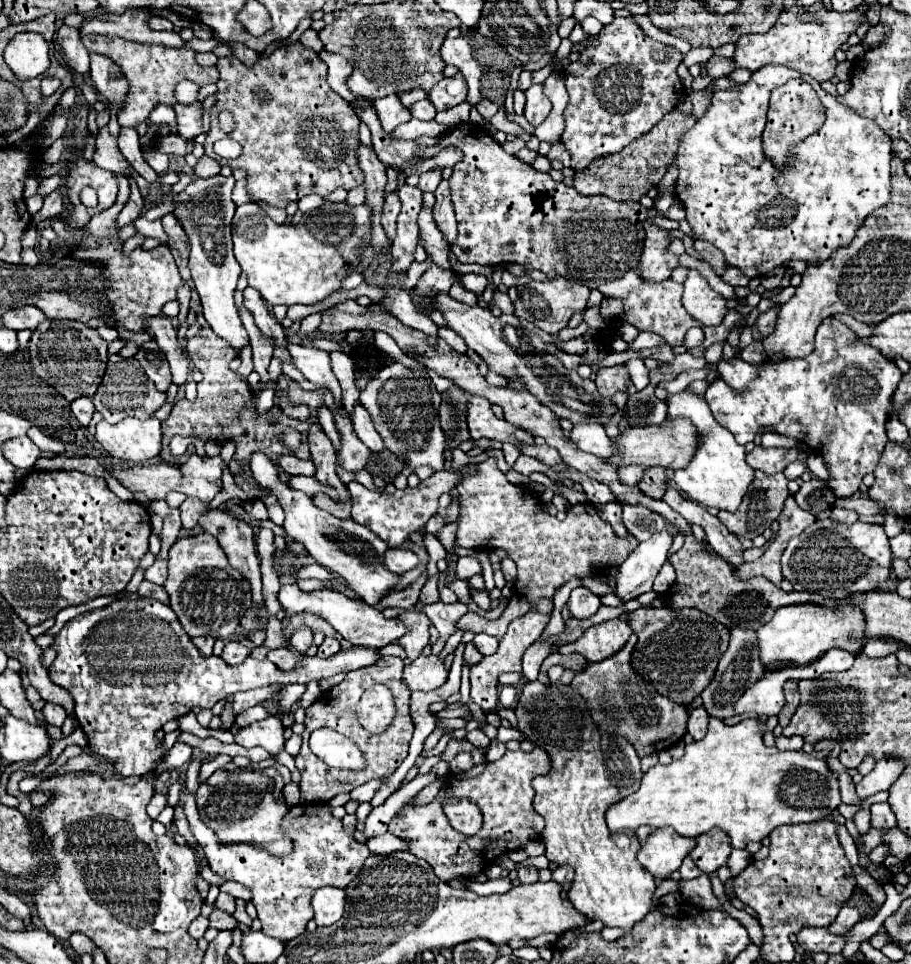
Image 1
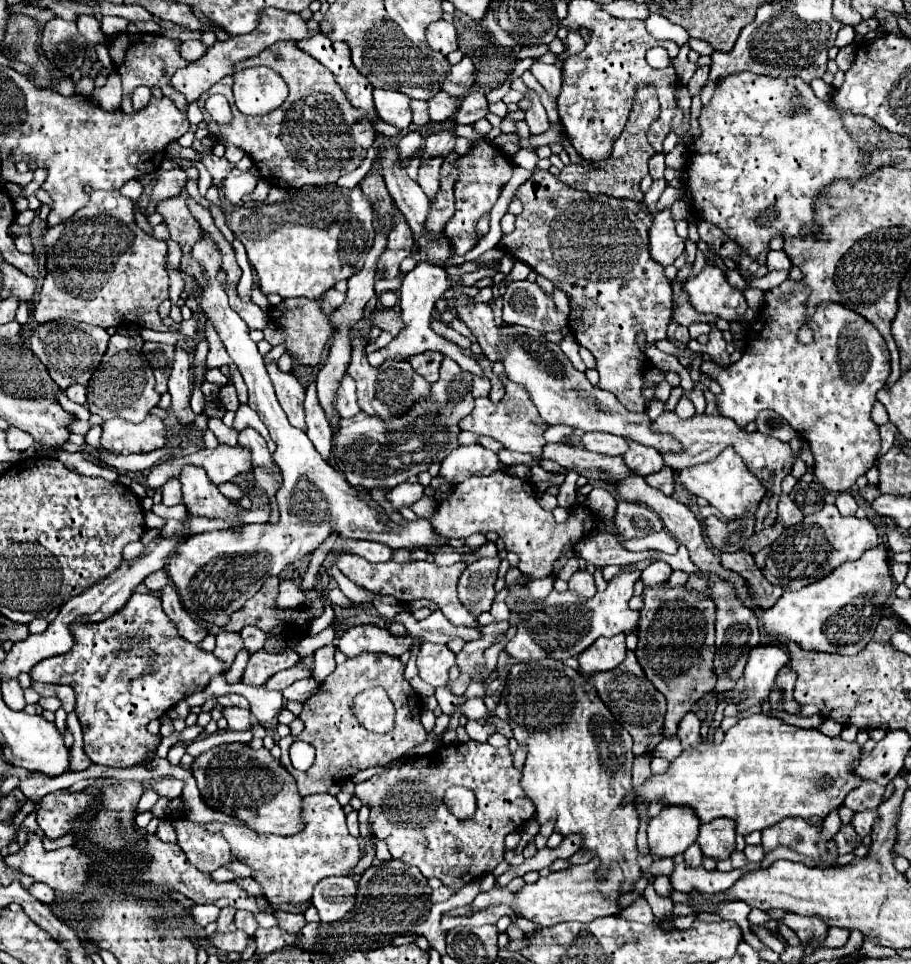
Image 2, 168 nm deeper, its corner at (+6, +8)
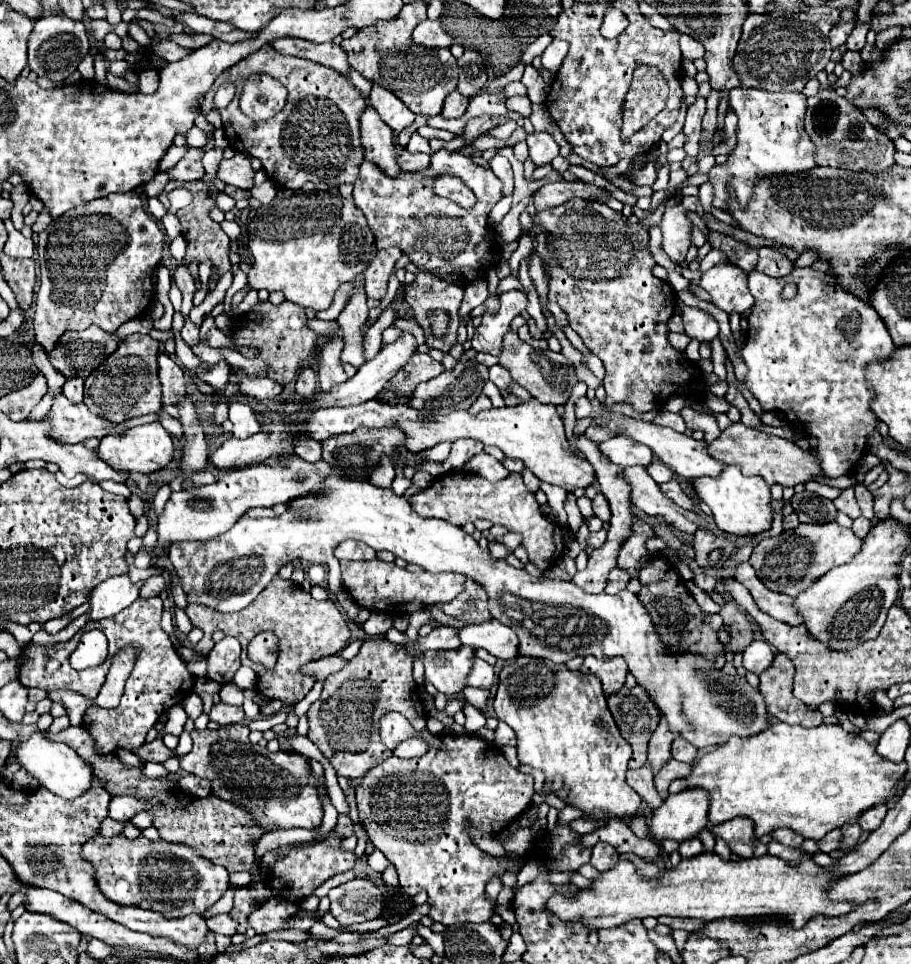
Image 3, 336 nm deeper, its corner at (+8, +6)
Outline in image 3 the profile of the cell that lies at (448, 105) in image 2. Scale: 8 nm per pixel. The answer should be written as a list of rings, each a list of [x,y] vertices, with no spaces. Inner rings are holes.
[[[453,91],[453,93],[447,97],[441,115],[443,115],[443,117],[461,117],[461,115],[467,111],[467,107],[469,107],[469,99],[463,97],[459,91]]]

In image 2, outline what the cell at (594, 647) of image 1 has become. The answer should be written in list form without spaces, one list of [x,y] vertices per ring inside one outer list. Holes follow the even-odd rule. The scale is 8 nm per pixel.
[[[625,635],[599,637],[591,647],[579,653],[579,673],[589,675],[593,671],[609,671],[625,659]]]

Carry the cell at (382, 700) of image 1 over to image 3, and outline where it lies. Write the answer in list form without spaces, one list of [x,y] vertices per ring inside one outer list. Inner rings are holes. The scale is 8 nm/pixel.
[[[385,713],[381,717],[381,729],[385,743],[401,743],[409,737],[421,737],[429,747],[419,759],[391,757],[357,779],[357,807],[367,835],[371,837],[373,845],[395,865],[399,873],[399,885],[409,895],[417,895],[423,889],[429,893],[429,917],[433,921],[443,925],[489,921],[495,913],[495,907],[485,893],[485,885],[493,875],[501,877],[503,869],[499,867],[497,857],[491,857],[473,845],[471,837],[467,837],[465,821],[471,821],[473,827],[479,827],[485,833],[501,833],[511,821],[529,809],[531,797],[535,793],[533,777],[521,773],[517,767],[511,767],[499,747],[473,733],[431,735],[427,729],[415,731],[401,713]]]

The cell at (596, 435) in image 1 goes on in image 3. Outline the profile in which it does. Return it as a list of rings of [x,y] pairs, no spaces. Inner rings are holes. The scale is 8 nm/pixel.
[[[613,437],[605,443],[599,445],[599,449],[617,465],[621,467],[631,467],[631,465],[641,465],[647,467],[653,459],[653,453],[647,445],[641,445],[633,441],[631,437]]]

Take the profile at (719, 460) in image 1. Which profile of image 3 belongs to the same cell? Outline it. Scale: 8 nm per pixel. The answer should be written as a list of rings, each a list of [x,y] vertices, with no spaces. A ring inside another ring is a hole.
[[[727,465],[721,477],[699,477],[695,479],[695,491],[703,503],[713,511],[713,519],[719,531],[737,537],[755,537],[771,529],[773,511],[771,511],[771,493],[763,477],[745,477],[737,465]]]

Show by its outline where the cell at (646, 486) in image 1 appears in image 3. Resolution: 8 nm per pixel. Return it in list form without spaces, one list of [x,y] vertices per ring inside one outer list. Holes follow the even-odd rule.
[[[671,479],[669,483],[663,483],[661,485],[661,491],[673,501],[673,503],[677,503],[677,505],[681,505],[683,509],[689,509],[689,511],[693,511],[693,501],[681,491],[681,487],[679,487],[679,483],[675,481],[675,479]]]

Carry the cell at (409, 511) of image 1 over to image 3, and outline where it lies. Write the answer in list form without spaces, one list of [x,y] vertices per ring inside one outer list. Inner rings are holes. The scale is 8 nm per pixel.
[[[479,453],[477,457],[473,457],[471,461],[465,463],[463,469],[471,471],[471,473],[479,473],[481,477],[485,477],[489,481],[501,481],[509,473],[495,457],[487,455],[487,453]]]

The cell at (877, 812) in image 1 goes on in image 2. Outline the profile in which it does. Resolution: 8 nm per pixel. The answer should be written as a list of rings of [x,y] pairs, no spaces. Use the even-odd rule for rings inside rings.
[[[865,809],[865,811],[861,811],[861,813],[855,813],[851,825],[855,827],[855,831],[857,831],[861,837],[865,837],[865,835],[871,833],[871,827],[875,825],[877,819],[879,819],[877,809]]]

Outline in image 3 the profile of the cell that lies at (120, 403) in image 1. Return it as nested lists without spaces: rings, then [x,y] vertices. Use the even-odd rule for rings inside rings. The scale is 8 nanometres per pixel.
[[[135,333],[127,337],[123,345],[119,345],[119,349],[85,379],[85,405],[93,413],[99,413],[115,423],[157,413],[163,405],[161,383],[157,377],[157,355],[159,341],[151,339],[149,335]]]

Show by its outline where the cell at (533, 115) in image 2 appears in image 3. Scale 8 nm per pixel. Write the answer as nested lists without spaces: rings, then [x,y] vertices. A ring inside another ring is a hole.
[[[547,133],[527,135],[527,145],[529,145],[529,157],[537,167],[549,165],[559,155],[559,145]]]

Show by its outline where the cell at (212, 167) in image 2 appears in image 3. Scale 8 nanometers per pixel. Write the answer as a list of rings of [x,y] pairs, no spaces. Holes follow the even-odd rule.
[[[237,153],[233,159],[223,159],[217,177],[223,183],[229,183],[239,189],[251,189],[253,183],[253,167],[251,167],[251,157],[245,153]]]

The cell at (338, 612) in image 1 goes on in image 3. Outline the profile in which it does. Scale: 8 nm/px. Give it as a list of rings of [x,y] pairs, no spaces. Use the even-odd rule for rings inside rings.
[[[497,619],[479,625],[467,625],[465,629],[459,631],[459,639],[461,645],[483,647],[485,651],[503,661],[515,659],[519,655],[517,633]]]

